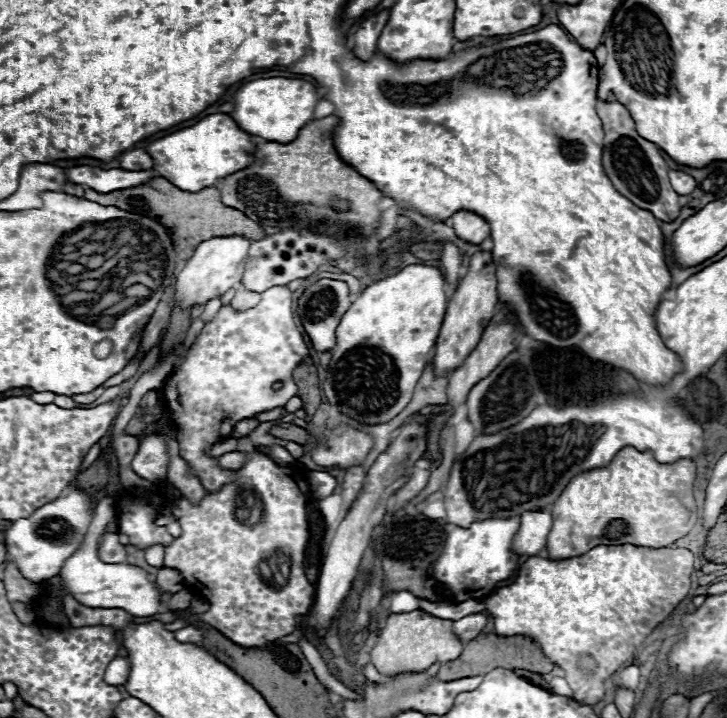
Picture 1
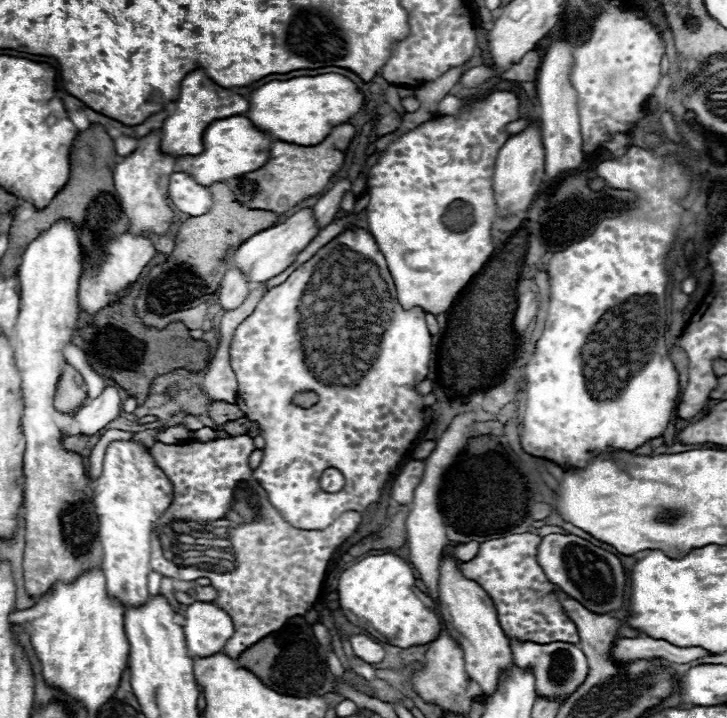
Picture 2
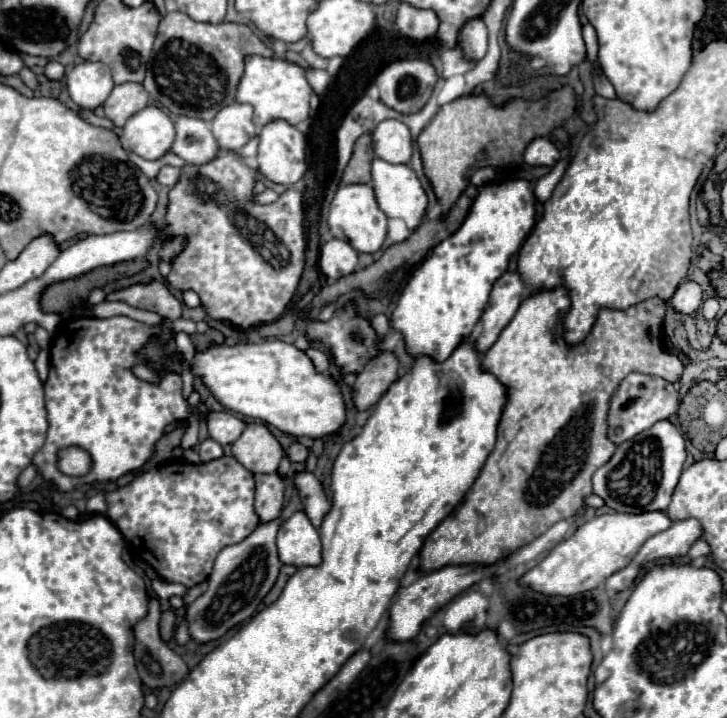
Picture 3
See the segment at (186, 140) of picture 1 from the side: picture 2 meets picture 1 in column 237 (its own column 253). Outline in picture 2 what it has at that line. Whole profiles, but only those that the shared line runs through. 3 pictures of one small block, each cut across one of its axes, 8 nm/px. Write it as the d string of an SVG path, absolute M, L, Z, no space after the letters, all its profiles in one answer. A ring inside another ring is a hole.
M230 116L224 120L212 122L204 136L204 152L198 156L184 156L178 158L178 170L188 170L200 182L202 186L212 186L214 182L228 182L232 178L238 178L240 174L250 174L252 170L260 170L264 162L270 158L270 146L274 142L274 136L268 132L258 130L246 116Z

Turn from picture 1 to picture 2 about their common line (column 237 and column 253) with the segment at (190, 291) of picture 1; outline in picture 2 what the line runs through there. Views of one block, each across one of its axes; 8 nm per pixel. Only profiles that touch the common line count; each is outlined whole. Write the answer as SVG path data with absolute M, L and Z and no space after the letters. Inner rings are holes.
M308 208L298 210L290 218L286 218L286 222L276 224L268 230L262 230L260 234L254 234L244 244L240 244L236 248L236 252L232 254L232 264L246 276L248 284L266 282L266 280L278 276L280 272L284 272L294 262L294 258L310 244L310 240L316 234L318 234L318 226L314 220L314 212Z

